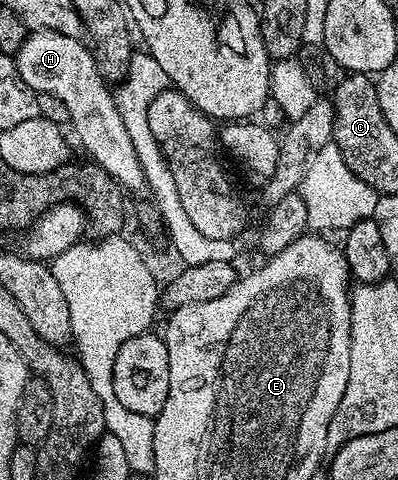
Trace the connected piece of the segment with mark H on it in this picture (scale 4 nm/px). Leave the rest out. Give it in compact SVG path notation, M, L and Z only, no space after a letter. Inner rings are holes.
M35 30L27 36L22 47L18 49L16 61L20 76L24 76L24 84L28 84L28 88L32 88L37 95L56 96L56 100L61 100L64 103L64 108L68 108L69 129L74 129L79 144L91 154L89 157L94 164L114 177L123 191L138 194L141 190L143 192L147 189L144 170L141 168L136 150L132 146L132 138L128 136L120 112L117 110L115 95L106 79L102 77L102 73L98 71L91 47L82 38L64 36L60 32L52 32L51 30Z

